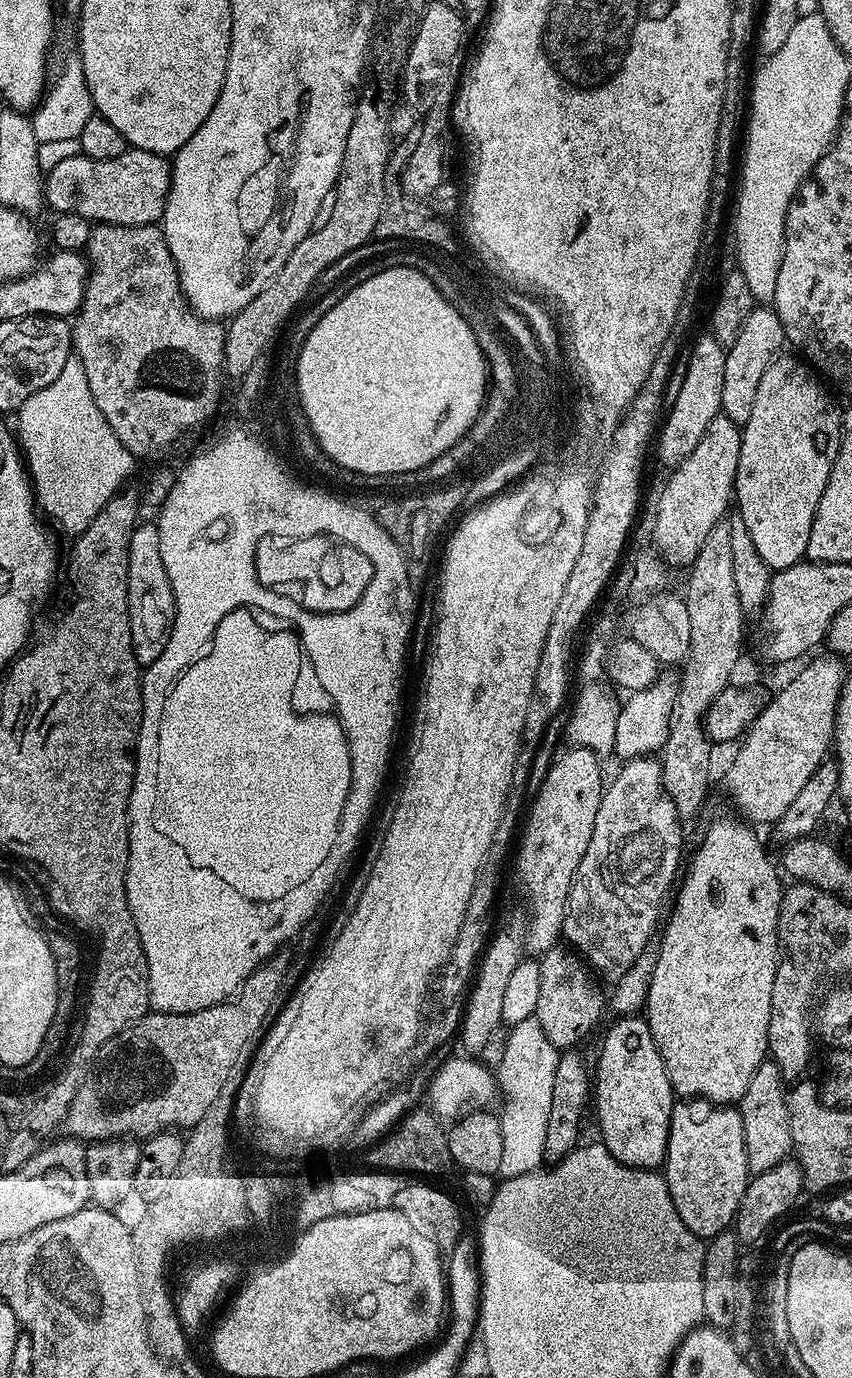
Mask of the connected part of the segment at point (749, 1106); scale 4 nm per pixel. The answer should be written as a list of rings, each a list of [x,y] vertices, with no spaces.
[[[765,1058],[758,1070],[754,1070],[754,1078],[750,1078],[750,1086],[746,1086],[746,1094],[742,1094],[738,1107],[742,1118],[742,1134],[746,1138],[749,1173],[770,1170],[793,1155],[790,1114],[784,1097],[784,1079],[775,1060]]]

